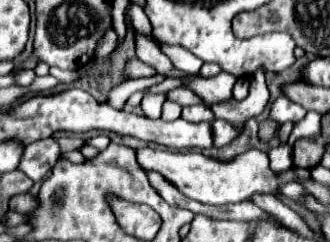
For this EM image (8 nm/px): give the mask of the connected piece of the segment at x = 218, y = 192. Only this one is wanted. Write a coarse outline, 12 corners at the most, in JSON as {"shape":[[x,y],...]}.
{"shape":[[254,148],[232,162],[198,152],[136,150],[142,170],[158,172],[186,198],[210,206],[310,176],[276,174]]}

